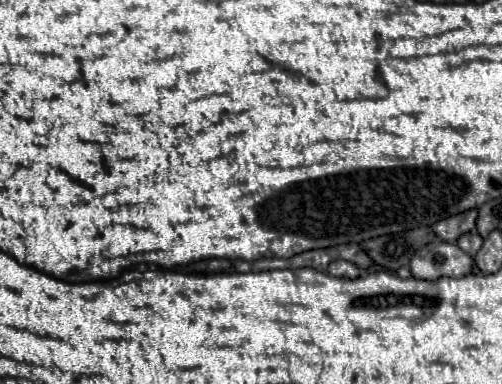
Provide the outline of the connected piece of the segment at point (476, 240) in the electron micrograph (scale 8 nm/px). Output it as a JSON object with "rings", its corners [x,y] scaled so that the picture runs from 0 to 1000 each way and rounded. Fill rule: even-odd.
{"rings":[[[930,604],[926,615],[918,615],[918,620],[910,625],[910,641],[914,641],[922,656],[930,656],[934,667],[946,667],[950,651],[958,646],[958,635],[962,635],[962,620],[958,620],[950,604]]]}

